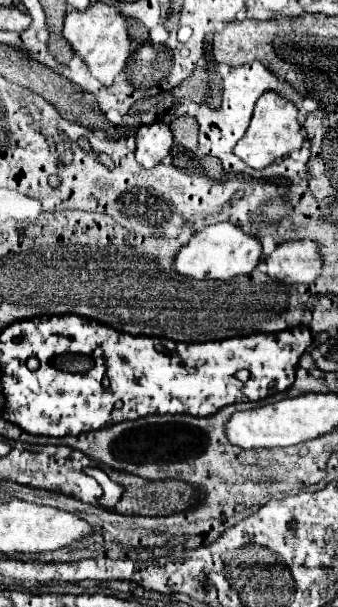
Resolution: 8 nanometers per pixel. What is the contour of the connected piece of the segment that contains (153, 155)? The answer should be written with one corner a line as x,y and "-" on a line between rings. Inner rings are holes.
166,122
142,126
136,132
136,162
144,168
154,168
172,148
172,132

